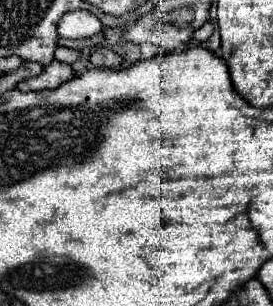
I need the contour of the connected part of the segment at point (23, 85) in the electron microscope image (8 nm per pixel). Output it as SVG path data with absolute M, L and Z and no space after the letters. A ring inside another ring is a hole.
M51 61L47 67L43 67L43 73L37 77L27 77L21 83L17 83L17 91L29 93L29 91L41 91L41 89L51 89L59 87L61 83L69 81L75 77L75 71L71 65L61 63L61 61Z

